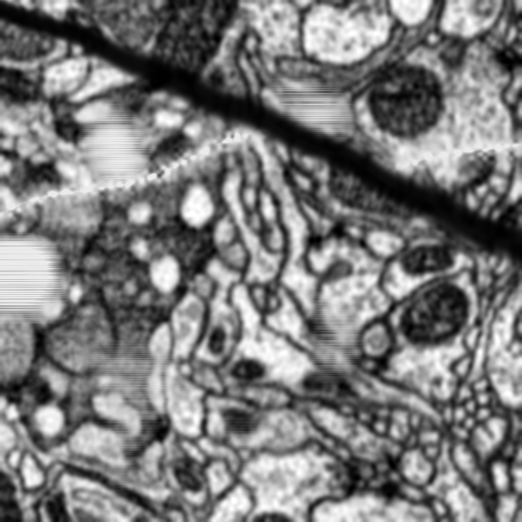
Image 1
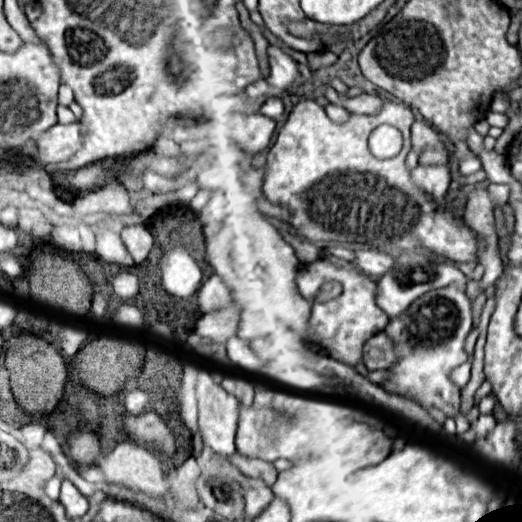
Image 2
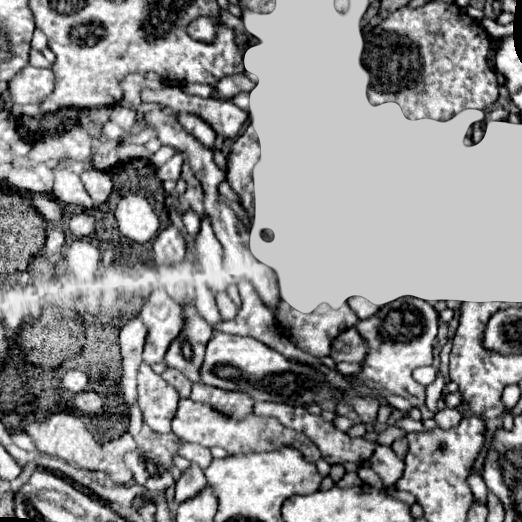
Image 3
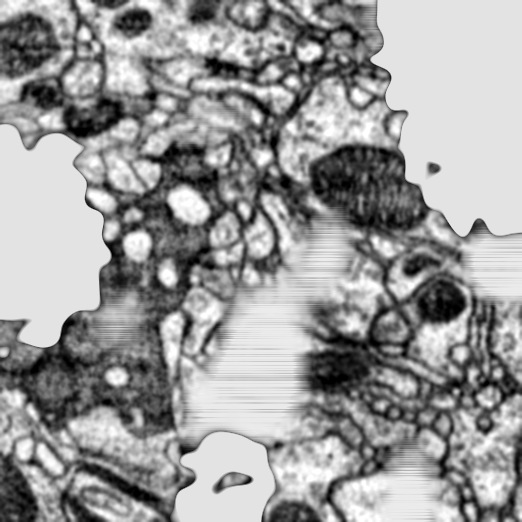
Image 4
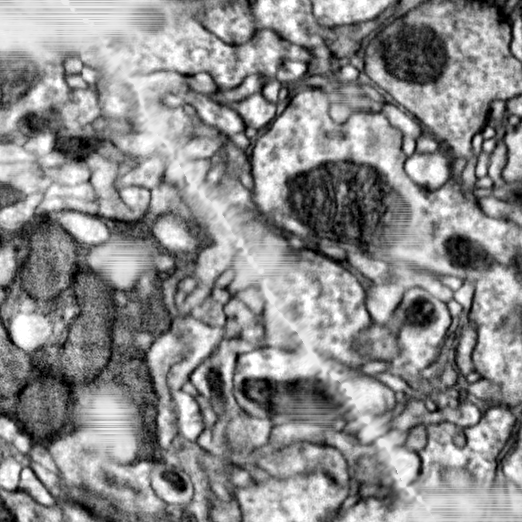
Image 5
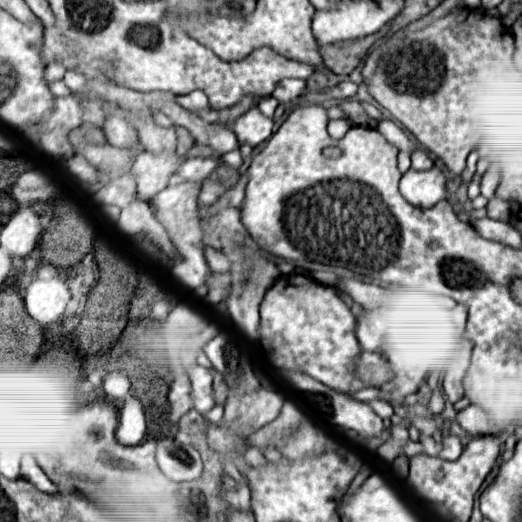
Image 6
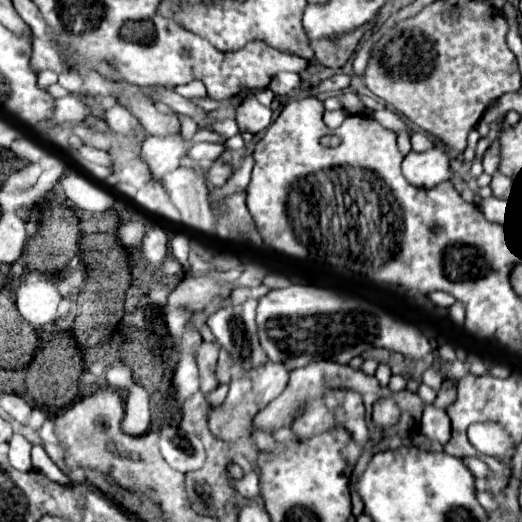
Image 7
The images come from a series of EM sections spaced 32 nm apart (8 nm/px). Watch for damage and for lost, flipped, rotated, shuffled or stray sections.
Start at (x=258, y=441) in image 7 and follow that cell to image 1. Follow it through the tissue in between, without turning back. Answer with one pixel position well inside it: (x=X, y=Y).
(x=213, y=449)

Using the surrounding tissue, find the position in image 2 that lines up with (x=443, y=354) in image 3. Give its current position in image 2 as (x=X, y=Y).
(x=477, y=347)

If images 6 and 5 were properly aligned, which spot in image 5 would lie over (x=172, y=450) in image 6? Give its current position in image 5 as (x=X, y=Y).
(x=163, y=472)

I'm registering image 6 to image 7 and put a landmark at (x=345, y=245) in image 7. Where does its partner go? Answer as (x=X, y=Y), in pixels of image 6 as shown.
(x=343, y=252)

